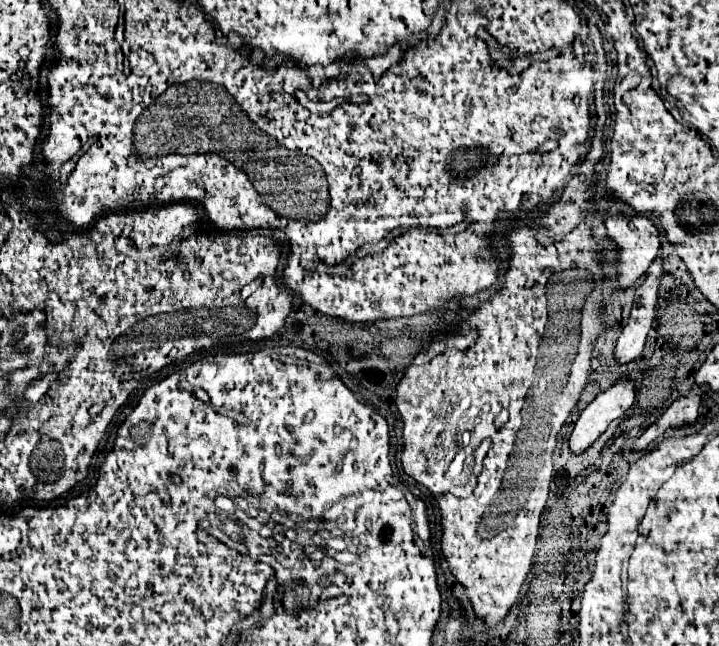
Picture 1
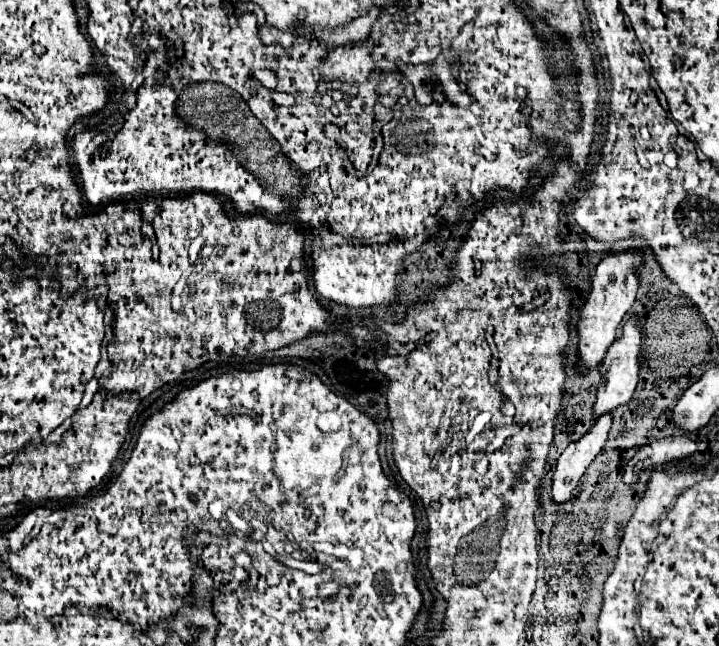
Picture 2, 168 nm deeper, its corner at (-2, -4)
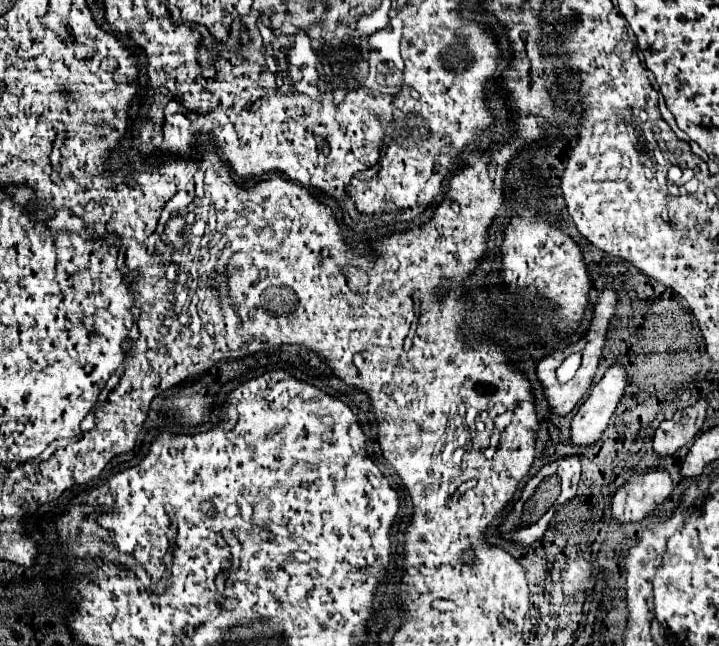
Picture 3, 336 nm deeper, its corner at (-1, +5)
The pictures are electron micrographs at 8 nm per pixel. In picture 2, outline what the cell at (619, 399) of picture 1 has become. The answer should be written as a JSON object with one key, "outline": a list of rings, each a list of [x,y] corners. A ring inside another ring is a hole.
{"outline":[[[603,413],[601,417],[597,417],[597,421],[593,421],[589,431],[581,439],[573,441],[561,453],[553,475],[553,499],[557,503],[567,501],[571,497],[571,491],[575,489],[577,481],[591,465],[591,461],[597,457],[597,453],[603,449],[611,423],[613,423],[613,415]]]}

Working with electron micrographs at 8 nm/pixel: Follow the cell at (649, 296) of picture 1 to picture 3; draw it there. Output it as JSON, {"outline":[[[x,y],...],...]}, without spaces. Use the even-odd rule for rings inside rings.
{"outline":[[[620,364],[610,366],[604,378],[592,388],[590,396],[584,400],[584,404],[578,408],[576,416],[572,418],[570,444],[592,446],[602,438],[616,410],[616,404],[624,394],[624,386],[626,386],[624,368]]]}

